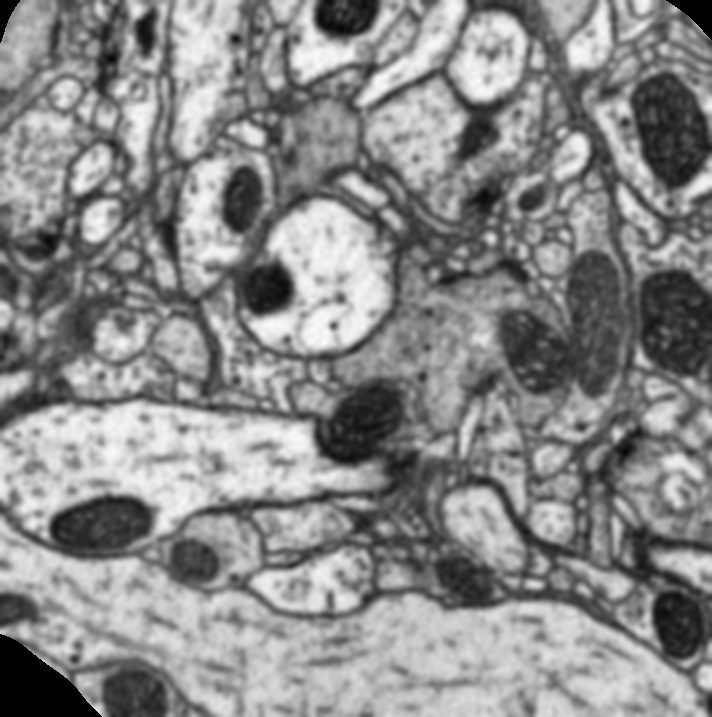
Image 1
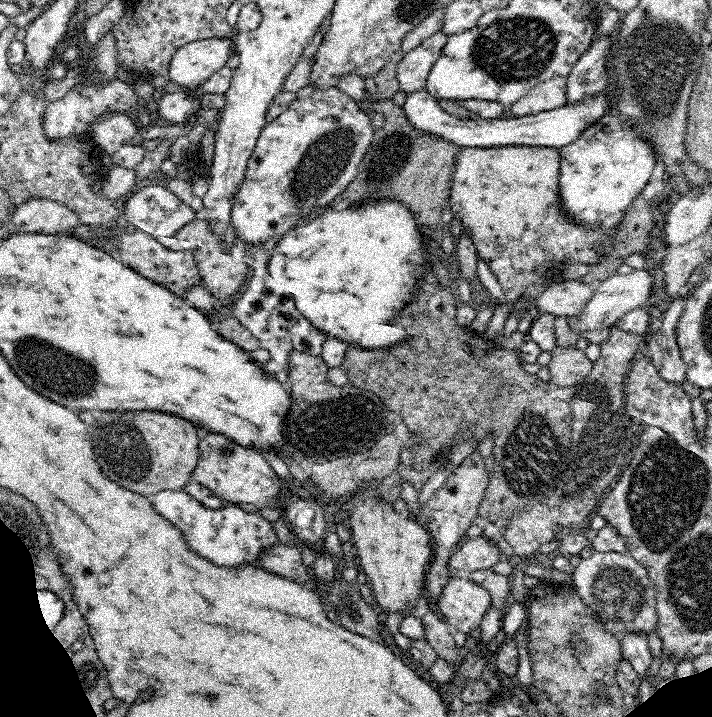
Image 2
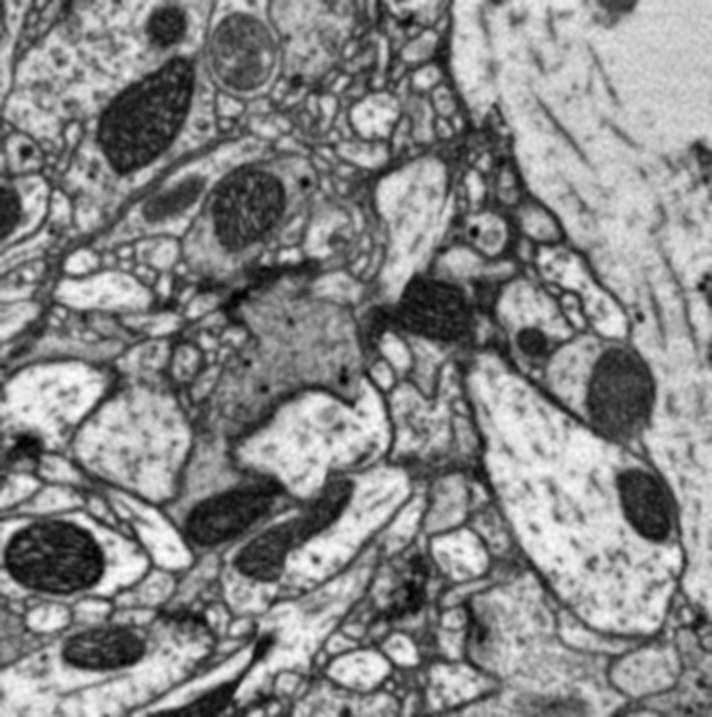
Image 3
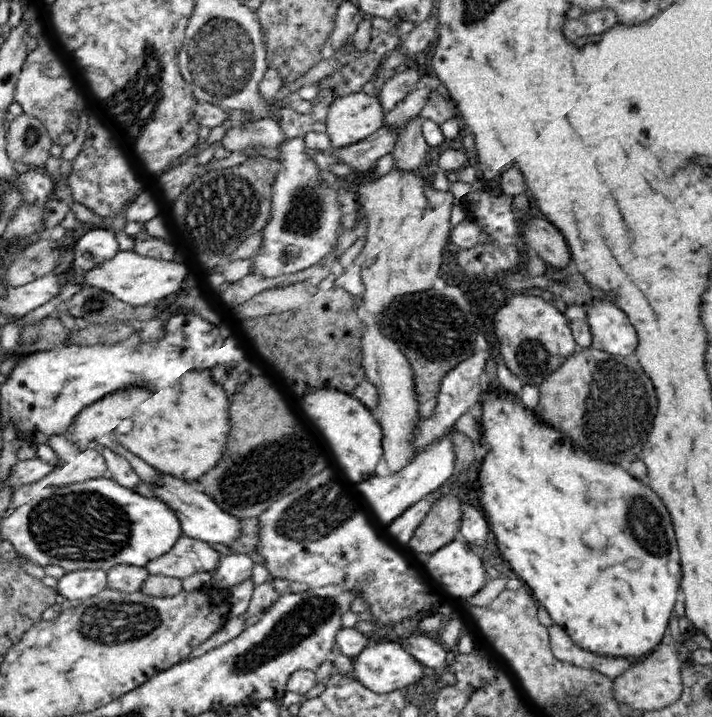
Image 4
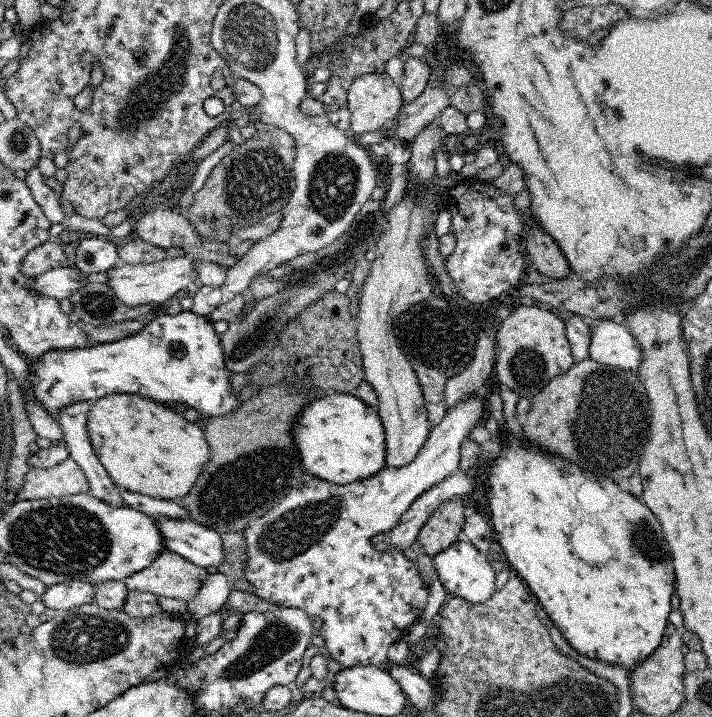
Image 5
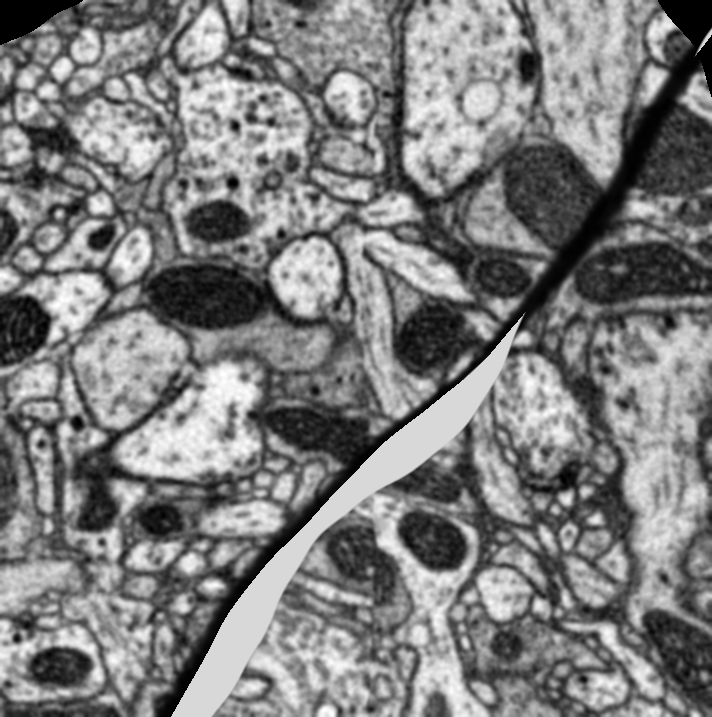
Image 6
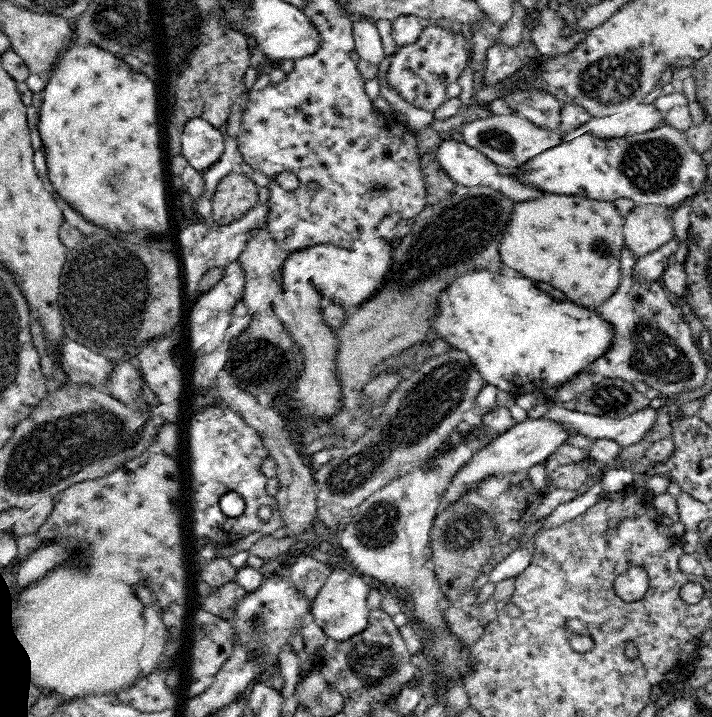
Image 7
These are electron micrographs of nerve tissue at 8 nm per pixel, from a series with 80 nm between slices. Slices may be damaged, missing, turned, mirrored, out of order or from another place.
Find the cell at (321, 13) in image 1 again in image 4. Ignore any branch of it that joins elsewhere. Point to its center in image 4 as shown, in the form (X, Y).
(92, 525)

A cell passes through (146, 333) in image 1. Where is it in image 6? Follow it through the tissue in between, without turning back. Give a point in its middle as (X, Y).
(349, 97)

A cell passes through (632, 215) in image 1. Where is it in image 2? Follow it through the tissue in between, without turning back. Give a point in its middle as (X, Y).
(662, 351)

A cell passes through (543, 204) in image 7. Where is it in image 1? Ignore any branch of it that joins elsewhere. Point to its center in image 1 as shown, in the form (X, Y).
(446, 153)

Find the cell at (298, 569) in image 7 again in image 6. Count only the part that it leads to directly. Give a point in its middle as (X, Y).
(511, 554)

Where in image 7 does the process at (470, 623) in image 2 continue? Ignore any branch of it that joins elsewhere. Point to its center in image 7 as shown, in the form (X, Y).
(341, 607)

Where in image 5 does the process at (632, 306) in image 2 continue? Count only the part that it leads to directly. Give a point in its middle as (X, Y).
(155, 285)

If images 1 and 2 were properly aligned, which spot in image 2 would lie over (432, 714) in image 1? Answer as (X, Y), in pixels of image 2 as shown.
(252, 709)

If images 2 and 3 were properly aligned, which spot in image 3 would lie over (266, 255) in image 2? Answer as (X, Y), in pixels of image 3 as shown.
(385, 467)

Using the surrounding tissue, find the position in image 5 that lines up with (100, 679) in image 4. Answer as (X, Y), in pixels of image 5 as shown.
(81, 693)

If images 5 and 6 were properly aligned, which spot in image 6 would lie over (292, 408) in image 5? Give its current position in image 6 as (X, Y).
(280, 340)

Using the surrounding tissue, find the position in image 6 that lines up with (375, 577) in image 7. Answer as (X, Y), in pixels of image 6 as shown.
(460, 583)

